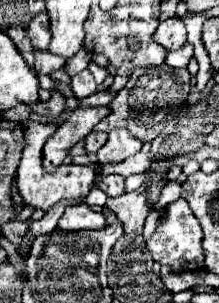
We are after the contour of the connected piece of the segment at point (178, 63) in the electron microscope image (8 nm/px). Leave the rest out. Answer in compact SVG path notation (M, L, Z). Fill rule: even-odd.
M185 44L177 52L167 52L165 64L167 66L173 66L173 68L185 68L189 64L189 60L191 60L191 54L193 54L193 46L191 44Z

